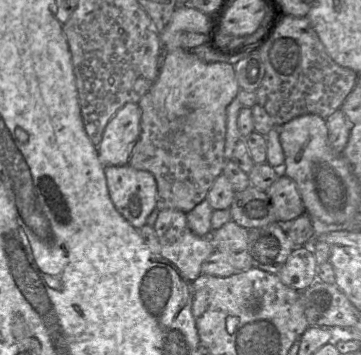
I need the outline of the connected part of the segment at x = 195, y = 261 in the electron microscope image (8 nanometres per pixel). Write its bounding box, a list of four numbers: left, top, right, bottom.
[153,209,215,281]

